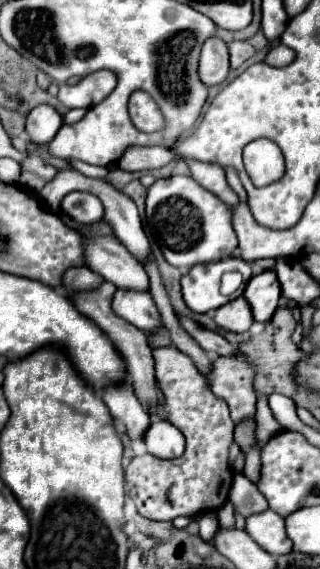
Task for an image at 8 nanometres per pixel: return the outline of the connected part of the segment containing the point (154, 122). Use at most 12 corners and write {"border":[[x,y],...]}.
{"border":[[146,92],[130,96],[130,118],[142,132],[164,128],[162,112]]}

